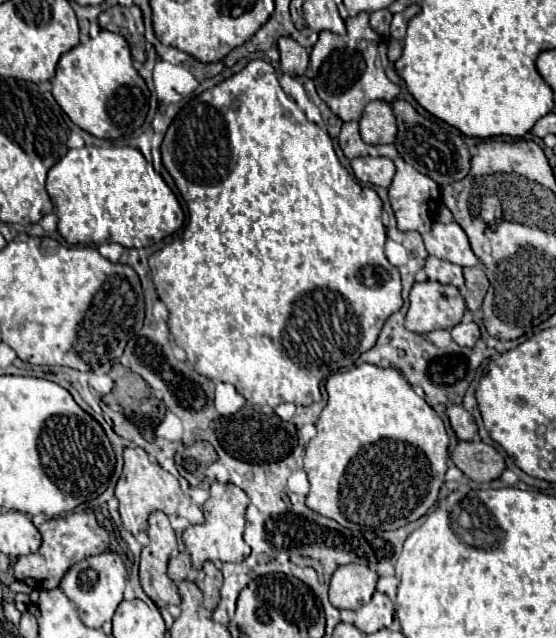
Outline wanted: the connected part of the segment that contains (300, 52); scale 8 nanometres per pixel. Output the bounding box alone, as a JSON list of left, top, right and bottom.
[278,37,308,77]

